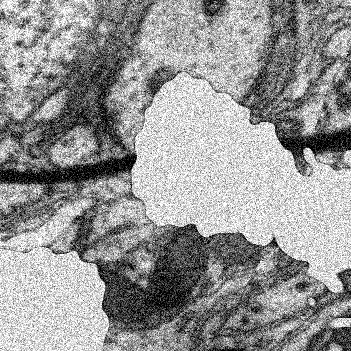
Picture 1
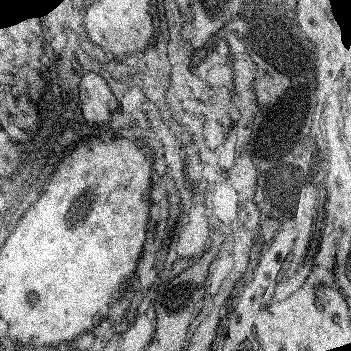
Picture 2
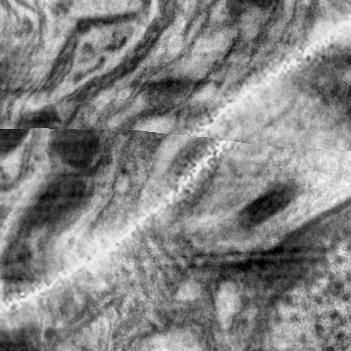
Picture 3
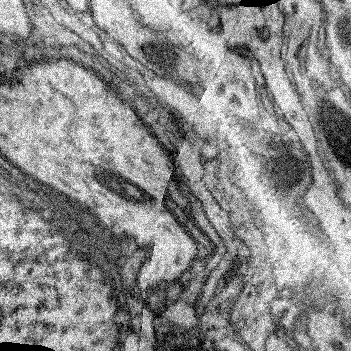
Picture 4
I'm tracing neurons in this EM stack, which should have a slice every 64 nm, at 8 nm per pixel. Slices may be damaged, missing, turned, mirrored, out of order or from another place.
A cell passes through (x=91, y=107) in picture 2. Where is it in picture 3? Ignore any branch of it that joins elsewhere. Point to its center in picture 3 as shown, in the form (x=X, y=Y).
(x=228, y=302)

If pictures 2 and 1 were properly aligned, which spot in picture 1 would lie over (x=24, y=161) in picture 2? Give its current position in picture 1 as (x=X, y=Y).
(x=87, y=62)

